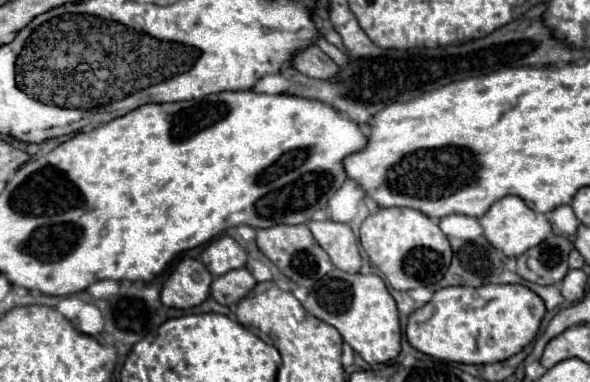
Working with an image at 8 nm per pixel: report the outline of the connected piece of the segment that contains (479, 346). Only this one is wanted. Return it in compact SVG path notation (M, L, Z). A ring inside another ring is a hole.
M483 285L483 287L445 287L435 291L433 299L413 311L409 315L407 323L407 339L409 343L435 359L443 361L455 361L455 363L471 363L471 365L483 365L483 363L499 363L509 359L511 355L519 353L525 345L529 345L541 325L541 319L545 315L545 305L539 295L535 295L531 289L523 285Z

